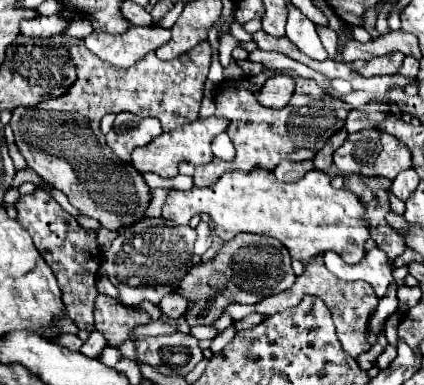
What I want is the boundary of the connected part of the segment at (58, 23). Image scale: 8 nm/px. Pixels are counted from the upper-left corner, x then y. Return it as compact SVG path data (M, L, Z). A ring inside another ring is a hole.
M37 16L35 20L25 20L21 24L21 34L29 38L51 38L51 36L63 36L69 22L61 16Z

